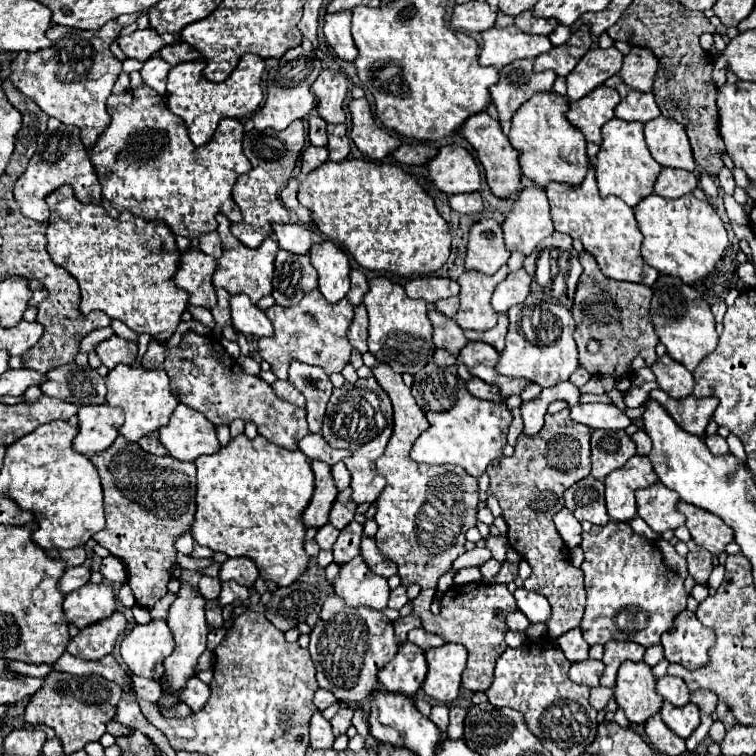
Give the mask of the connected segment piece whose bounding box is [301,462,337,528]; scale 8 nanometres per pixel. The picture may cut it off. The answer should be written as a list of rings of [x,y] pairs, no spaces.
[[[311,462],[311,468],[315,474],[315,492],[311,496],[311,502],[303,510],[301,520],[307,528],[321,528],[329,520],[329,510],[337,496],[337,488],[333,486],[329,464]]]

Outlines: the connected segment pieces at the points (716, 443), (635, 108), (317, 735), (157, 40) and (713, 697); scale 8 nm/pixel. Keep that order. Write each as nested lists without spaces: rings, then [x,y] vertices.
[[[717,434],[707,436],[707,438],[705,438],[705,444],[707,444],[707,448],[713,452],[713,456],[725,456],[725,454],[729,452],[725,438],[721,438],[721,436],[717,436]]]
[[[629,90],[629,94],[617,104],[615,108],[615,116],[621,118],[621,120],[627,120],[627,122],[649,122],[657,116],[661,116],[655,100],[653,100],[653,94],[645,94],[645,92],[637,92],[637,90]]]
[[[315,712],[309,722],[309,734],[311,734],[311,748],[331,748],[333,746],[333,732],[331,724],[321,716],[321,712]]]
[[[153,28],[135,30],[129,36],[119,36],[117,42],[127,58],[135,58],[139,62],[145,62],[147,58],[155,56],[165,46],[163,36],[159,36]]]
[[[697,690],[691,694],[691,702],[699,706],[701,714],[711,716],[715,712],[715,706],[717,706],[717,694],[713,694],[709,690]]]

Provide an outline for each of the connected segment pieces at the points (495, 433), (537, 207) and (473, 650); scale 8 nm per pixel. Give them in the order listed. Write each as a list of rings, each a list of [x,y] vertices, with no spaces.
[[[425,366],[423,370],[419,370],[411,386],[413,398],[417,400],[419,408],[425,412],[431,424],[415,440],[411,448],[411,458],[415,462],[425,462],[425,464],[459,464],[465,468],[467,474],[481,478],[487,466],[503,456],[503,448],[507,444],[507,430],[513,420],[511,412],[503,402],[495,404],[473,398],[461,380],[455,382],[453,378],[447,378],[449,368],[443,368],[443,372],[439,370],[437,374],[429,374],[429,370],[437,370],[437,368]]]
[[[525,188],[513,202],[513,210],[503,222],[505,246],[509,252],[529,256],[533,248],[553,234],[553,220],[545,190]]]
[[[473,582],[467,586],[453,584],[441,598],[439,614],[433,614],[429,610],[433,596],[435,590],[421,590],[421,594],[415,600],[411,600],[413,616],[421,618],[421,628],[425,632],[437,634],[445,642],[463,644],[467,648],[469,660],[467,660],[467,668],[463,670],[461,686],[471,692],[485,692],[493,682],[495,660],[507,648],[505,634],[509,628],[505,624],[505,616],[517,610],[515,596],[507,590],[505,584],[485,584],[485,582]]]

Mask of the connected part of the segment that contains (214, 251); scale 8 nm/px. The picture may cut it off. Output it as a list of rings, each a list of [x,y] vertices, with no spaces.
[[[211,232],[211,234],[205,234],[201,240],[199,240],[199,250],[213,256],[215,260],[221,258],[221,240],[219,240],[219,234],[217,232]]]

